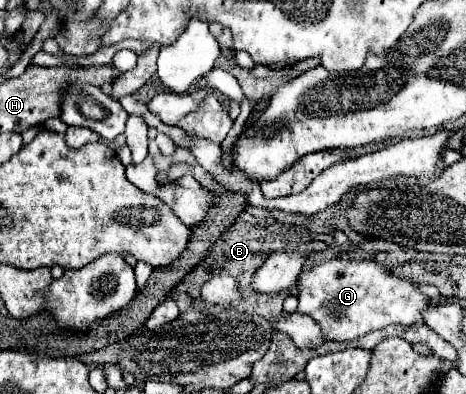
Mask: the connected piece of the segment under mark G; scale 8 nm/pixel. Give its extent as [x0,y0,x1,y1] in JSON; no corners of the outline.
[297,257,431,341]

